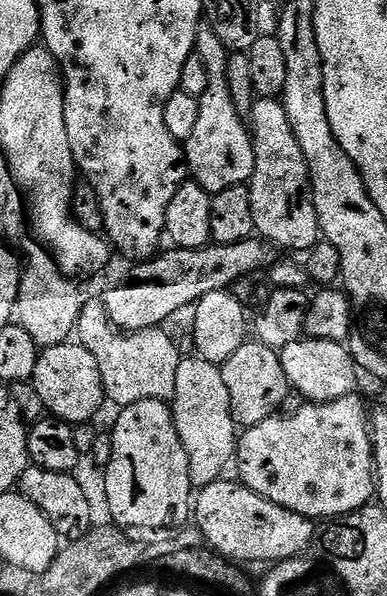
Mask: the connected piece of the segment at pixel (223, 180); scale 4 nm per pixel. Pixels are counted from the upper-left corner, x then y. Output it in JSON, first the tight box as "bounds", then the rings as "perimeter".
{"bounds":[182,25,256,195],"perimeter":[[[204,25],[196,35],[194,53],[198,57],[202,57],[202,61],[206,61],[208,84],[206,93],[202,93],[199,97],[198,122],[194,125],[194,133],[190,133],[190,137],[183,140],[182,155],[194,182],[202,190],[217,195],[222,193],[222,189],[242,187],[251,180],[256,154],[252,148],[249,128],[239,109],[234,105],[234,97],[230,93],[228,47],[222,45],[218,33],[214,33],[211,27]]]}

